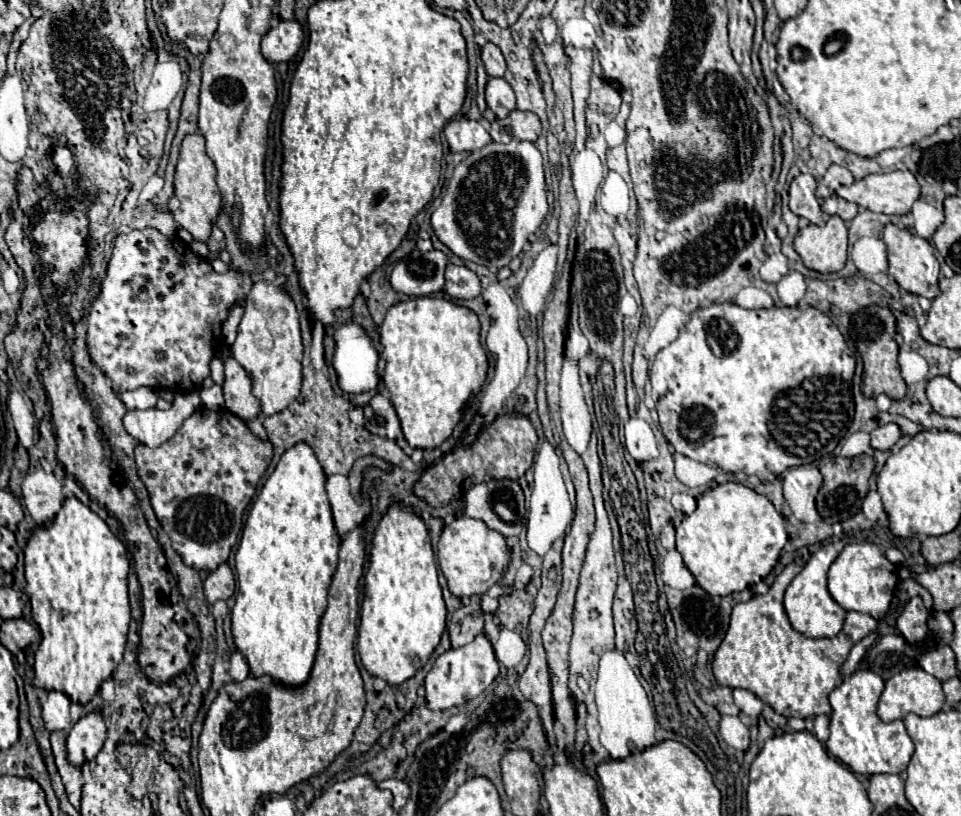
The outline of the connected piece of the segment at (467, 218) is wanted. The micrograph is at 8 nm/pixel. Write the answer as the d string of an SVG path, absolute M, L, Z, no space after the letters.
M510 140L508 144L490 142L484 148L470 152L452 174L452 180L446 188L440 208L432 214L432 226L442 244L446 244L456 256L484 264L490 270L498 270L508 266L512 258L524 252L528 244L528 236L538 230L548 214L546 204L546 184L542 170L542 154L532 142L526 140Z

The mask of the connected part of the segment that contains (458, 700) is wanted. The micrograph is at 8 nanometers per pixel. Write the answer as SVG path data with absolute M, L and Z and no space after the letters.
M480 634L470 644L462 648L450 648L442 656L438 656L432 670L426 674L426 682L424 682L428 706L432 710L448 710L454 706L462 706L468 700L482 694L498 674L500 674L500 664L494 658L492 644L484 634Z

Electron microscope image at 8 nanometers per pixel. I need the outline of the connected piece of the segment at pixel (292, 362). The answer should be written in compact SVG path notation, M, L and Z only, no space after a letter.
M262 276L254 282L246 298L246 312L238 326L238 338L232 344L234 358L252 380L252 394L260 400L262 416L272 416L288 408L288 404L298 398L302 382L302 338L298 312L294 302L282 292L282 284L282 276Z

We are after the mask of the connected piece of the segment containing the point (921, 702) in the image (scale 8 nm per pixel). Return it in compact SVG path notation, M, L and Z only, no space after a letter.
M914 666L914 668L904 668L902 672L898 672L886 680L886 690L878 702L878 716L882 722L902 720L906 714L918 714L922 718L928 718L928 716L934 716L936 712L940 712L942 706L944 706L942 684L932 674Z

